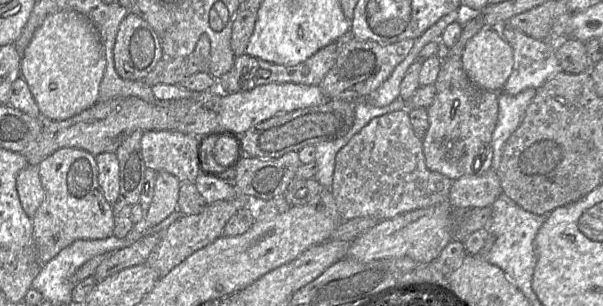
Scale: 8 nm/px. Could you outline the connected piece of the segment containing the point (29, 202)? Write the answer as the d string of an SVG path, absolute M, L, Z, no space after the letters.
M28 164L18 173L16 188L23 210L32 219L45 196L38 165Z

